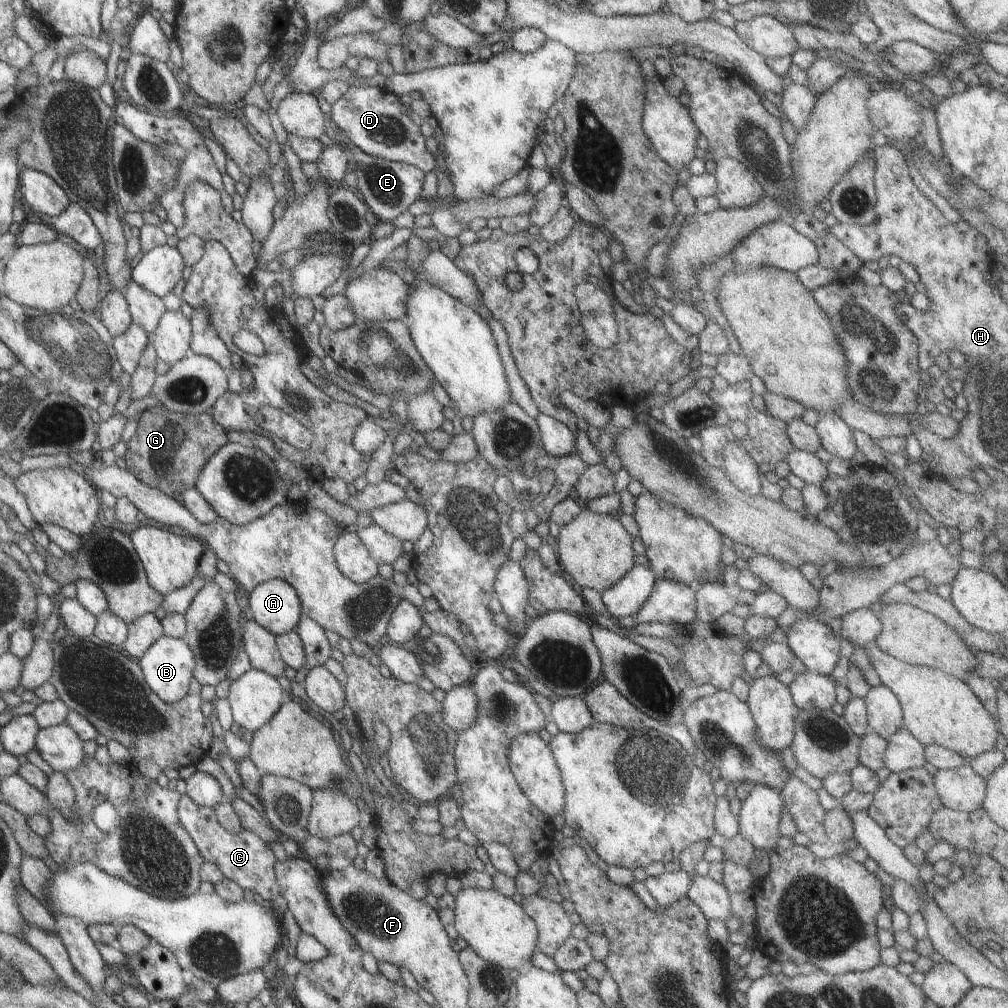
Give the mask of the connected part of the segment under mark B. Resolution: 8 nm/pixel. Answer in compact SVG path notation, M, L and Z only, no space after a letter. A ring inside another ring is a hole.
M161 635L136 661L147 686L163 701L172 703L187 694L194 678L196 656L183 639Z

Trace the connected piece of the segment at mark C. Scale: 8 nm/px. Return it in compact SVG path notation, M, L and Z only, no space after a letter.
M181 795L176 806L176 819L182 826L182 829L187 832L189 838L193 841L195 848L205 861L215 864L222 872L225 879L236 882L242 890L251 890L257 899L267 903L270 899L279 895L279 887L275 881L273 873L273 864L275 864L275 856L271 849L263 842L254 832L247 829L241 829L239 832L227 832L216 819L214 810L211 807L202 807L195 804L187 795Z

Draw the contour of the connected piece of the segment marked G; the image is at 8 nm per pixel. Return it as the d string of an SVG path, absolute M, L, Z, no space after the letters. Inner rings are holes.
M155 405L146 408L136 418L135 432L126 442L126 450L122 456L125 470L129 471L137 480L151 488L158 488L170 497L175 497L183 489L194 486L200 468L203 468L207 459L227 442L227 431L217 424L208 412L198 415L172 413L161 405Z

